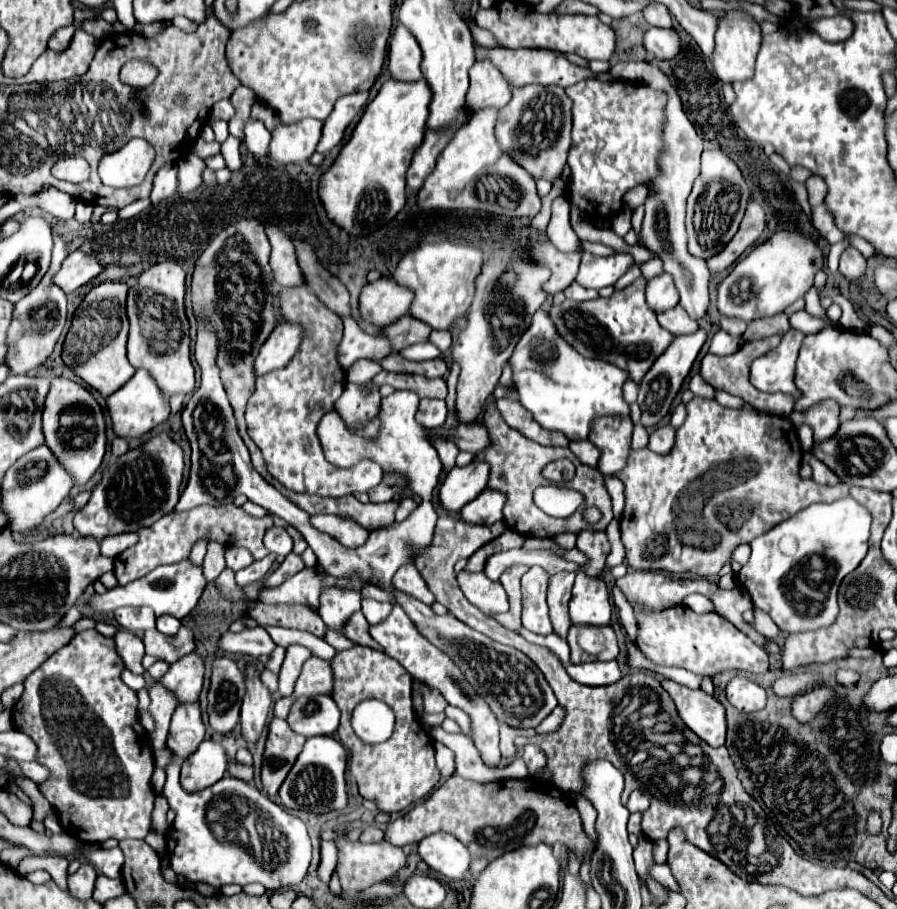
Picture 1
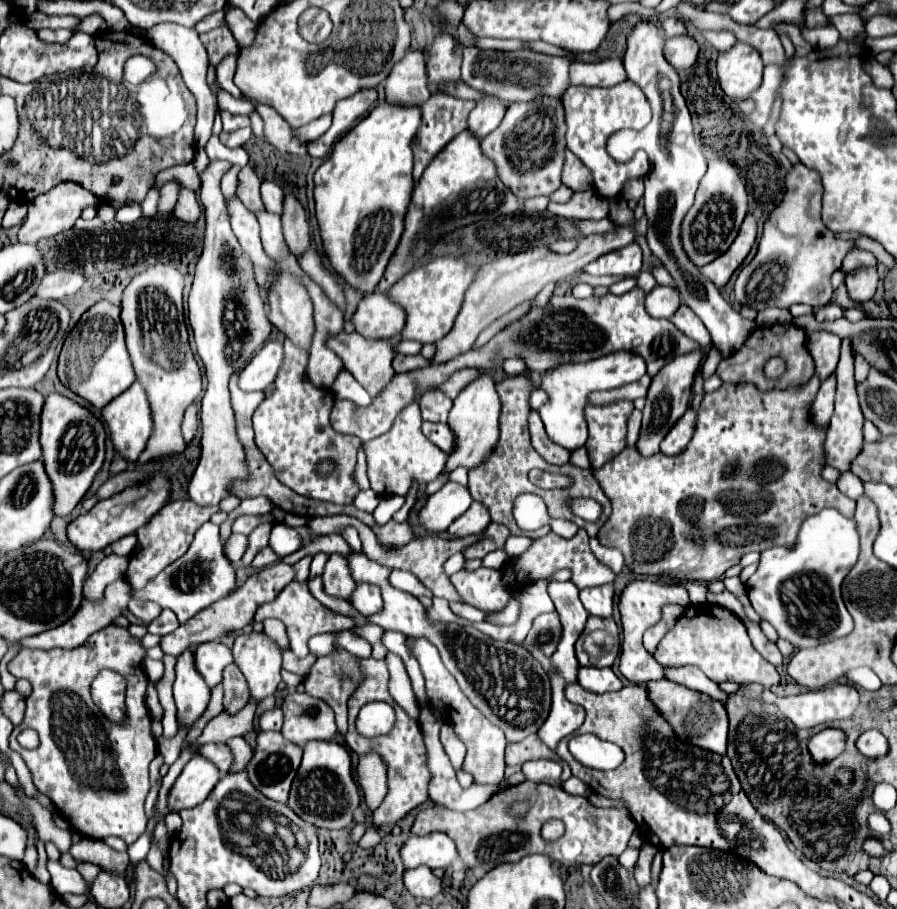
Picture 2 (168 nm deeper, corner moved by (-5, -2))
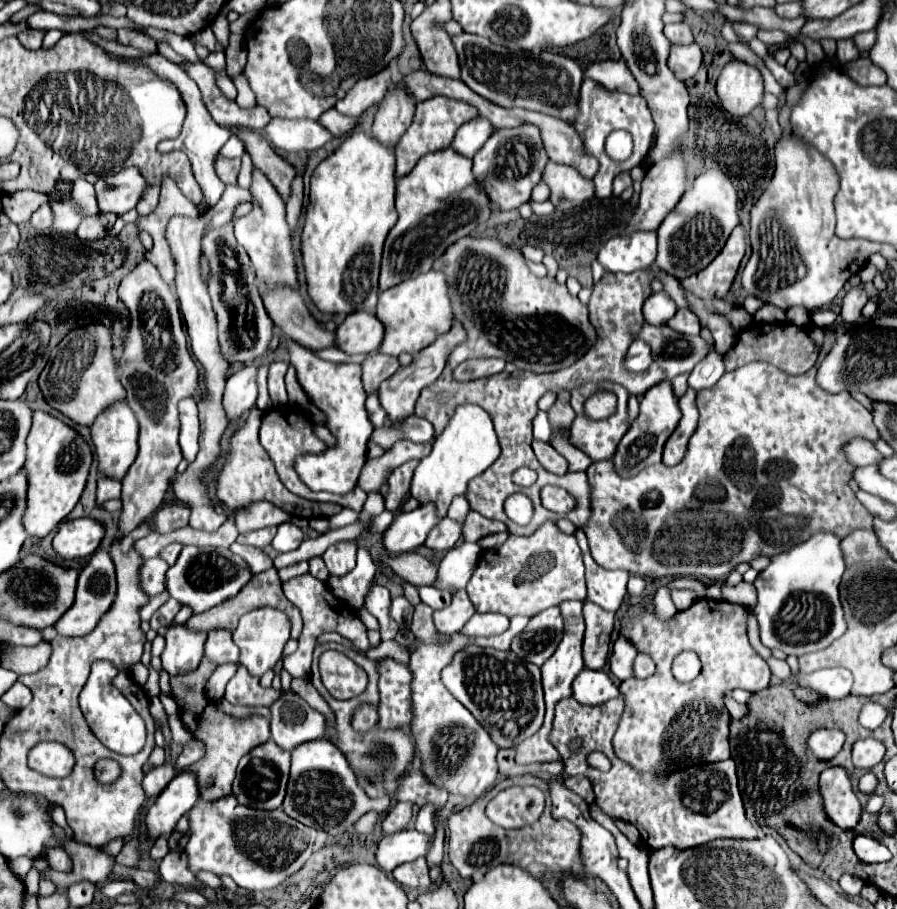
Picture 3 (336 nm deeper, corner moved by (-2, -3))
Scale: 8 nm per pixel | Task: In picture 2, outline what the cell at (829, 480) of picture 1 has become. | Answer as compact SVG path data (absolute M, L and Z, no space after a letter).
M850 471L842 473L842 477L840 477L840 481L838 481L838 489L840 489L844 495L848 495L850 499L858 499L858 497L862 497L862 493L864 493L862 481L860 481L854 473L850 473Z

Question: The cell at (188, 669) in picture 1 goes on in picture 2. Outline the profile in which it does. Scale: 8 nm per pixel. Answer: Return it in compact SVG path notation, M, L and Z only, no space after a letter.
M208 641L200 643L196 649L196 667L208 687L214 687L222 681L222 671L226 665L230 665L232 659L232 649L220 641Z

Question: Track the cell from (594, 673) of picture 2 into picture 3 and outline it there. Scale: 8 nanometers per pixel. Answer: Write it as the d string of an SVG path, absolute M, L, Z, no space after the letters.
M583 668L573 680L573 698L581 704L603 704L617 694L619 688L603 670Z

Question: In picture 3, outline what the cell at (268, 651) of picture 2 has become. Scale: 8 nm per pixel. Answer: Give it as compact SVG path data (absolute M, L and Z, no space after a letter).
M257 608L257 610L241 616L239 626L233 632L233 640L241 650L239 664L243 664L249 670L249 674L257 676L257 678L261 678L265 672L273 670L273 666L277 664L277 660L283 654L285 642L289 640L289 630L291 630L289 618L281 610L275 610L275 608Z

